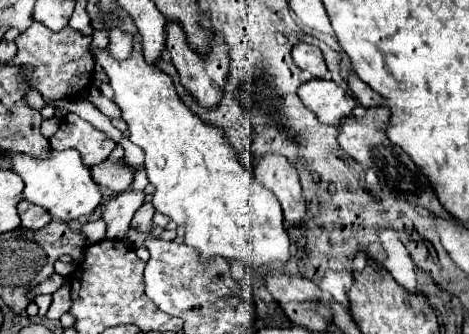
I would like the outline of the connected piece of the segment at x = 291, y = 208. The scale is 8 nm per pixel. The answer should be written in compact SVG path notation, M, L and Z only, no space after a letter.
M279 153L261 155L255 175L279 199L287 223L295 223L303 219L305 199L301 195L299 175L283 155Z

